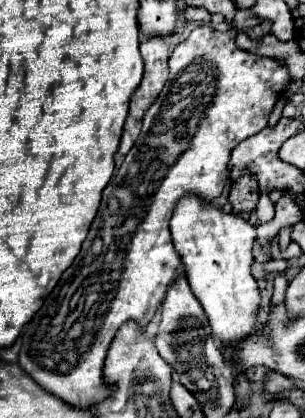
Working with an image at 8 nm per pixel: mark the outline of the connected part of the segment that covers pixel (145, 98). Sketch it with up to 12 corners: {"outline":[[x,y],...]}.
{"outline":[[159,36],[143,38],[145,74],[129,114],[143,118],[167,82],[169,48]]}

